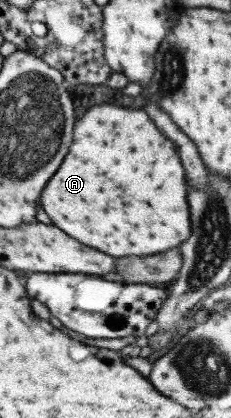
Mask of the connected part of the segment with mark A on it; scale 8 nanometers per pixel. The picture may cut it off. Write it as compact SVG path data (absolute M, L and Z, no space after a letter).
M97 105L75 121L73 143L59 169L41 191L41 207L49 221L81 245L89 245L111 257L155 255L177 247L189 237L189 215L185 203L185 179L177 151L169 139L149 121L145 111Z

